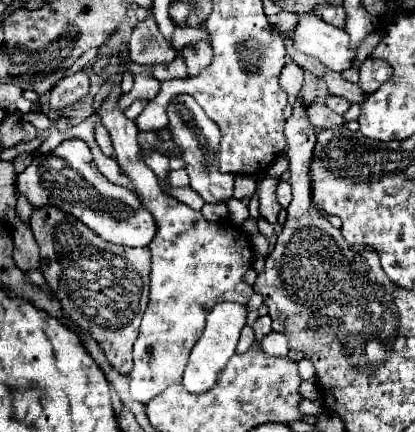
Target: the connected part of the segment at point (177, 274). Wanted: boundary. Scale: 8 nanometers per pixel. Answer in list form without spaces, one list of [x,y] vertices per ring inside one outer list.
[[[114,88],[110,92],[110,96],[104,100],[104,104],[100,108],[102,124],[110,132],[114,152],[116,152],[116,160],[118,160],[122,172],[132,180],[136,196],[140,198],[144,208],[148,208],[148,212],[152,212],[152,216],[156,220],[156,236],[148,244],[148,250],[150,250],[150,256],[152,256],[150,302],[148,302],[148,308],[142,316],[140,334],[138,334],[138,340],[134,344],[134,368],[130,372],[130,394],[132,394],[132,398],[142,402],[142,404],[148,404],[154,396],[164,392],[164,388],[182,382],[182,374],[184,374],[184,368],[186,368],[188,354],[190,354],[192,346],[196,344],[196,340],[200,338],[202,330],[204,330],[208,312],[220,302],[248,304],[248,300],[252,296],[252,286],[248,282],[244,282],[244,274],[252,268],[254,252],[252,252],[248,236],[238,226],[228,224],[228,222],[208,222],[208,220],[204,220],[202,212],[196,212],[196,210],[188,208],[186,204],[178,202],[174,196],[162,192],[156,174],[146,166],[144,152],[142,152],[140,144],[136,142],[136,134],[138,134],[136,124],[132,120],[128,120],[116,106],[120,94],[122,94],[120,88]]]

